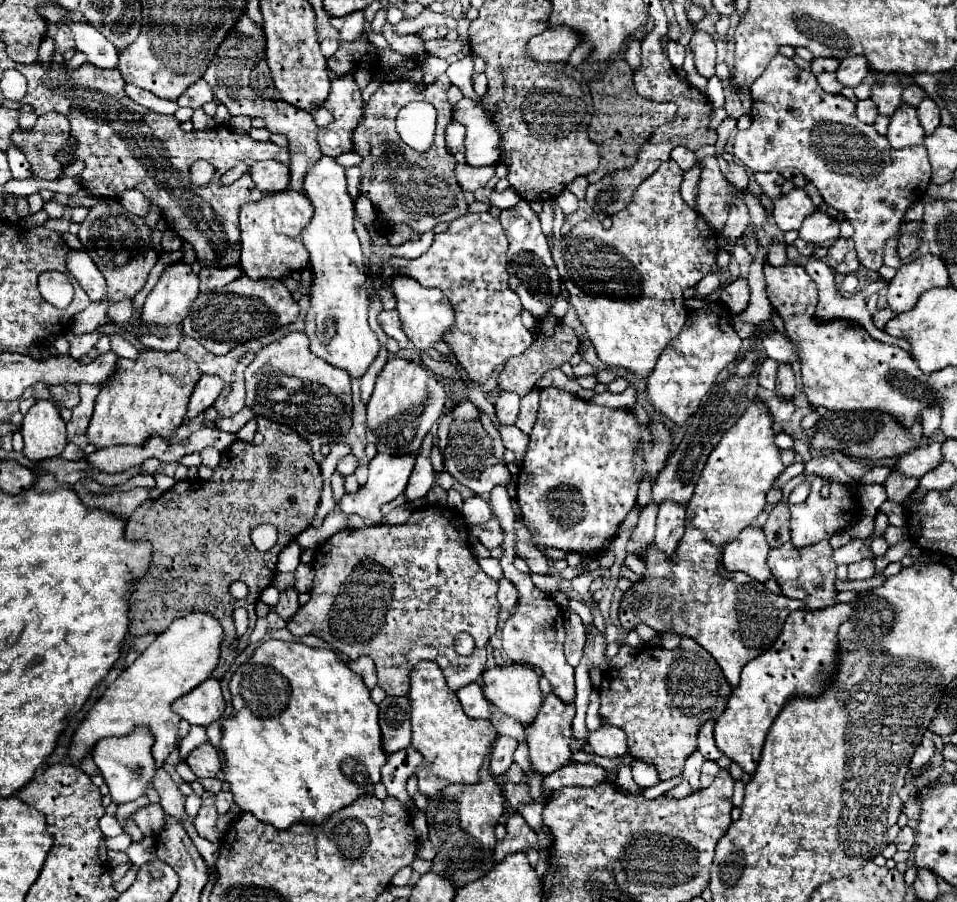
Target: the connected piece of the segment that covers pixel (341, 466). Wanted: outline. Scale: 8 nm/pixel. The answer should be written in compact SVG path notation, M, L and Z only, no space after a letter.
M347 454L347 456L343 456L339 462L337 462L337 470L341 472L341 474L353 474L355 472L355 468L357 468L357 458L353 456L353 454Z

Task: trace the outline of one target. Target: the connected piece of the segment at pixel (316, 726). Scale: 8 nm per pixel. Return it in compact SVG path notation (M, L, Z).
M267 640L253 652L253 656L245 664L241 664L237 668L237 672L233 674L233 678L229 682L229 692L233 696L233 700L231 700L233 702L233 714L221 722L221 746L219 746L219 750L225 756L225 770L223 770L225 776L223 778L229 784L229 792L233 794L233 802L241 808L241 812L249 812L255 818L259 818L261 822L275 826L277 830L287 830L293 822L301 822L301 820L315 820L317 818L317 822L323 822L333 812L355 802L359 796L371 794L373 784L377 784L381 780L379 770L385 764L387 754L381 748L381 730L379 730L379 716L377 716L379 708L369 698L369 690L365 688L361 676L351 672L347 668L345 660L337 652L327 650L327 648L311 648L311 646L305 646L301 642Z

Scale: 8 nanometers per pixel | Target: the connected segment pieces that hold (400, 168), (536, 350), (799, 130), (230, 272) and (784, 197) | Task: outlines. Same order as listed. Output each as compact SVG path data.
M439 80L435 84L429 84L425 92L415 92L415 82L391 82L383 84L371 102L363 110L363 120L353 132L353 144L355 152L363 156L361 164L361 194L369 196L373 206L381 216L397 204L397 212L391 216L391 220L383 218L383 224L409 224L415 232L423 234L433 230L441 222L453 222L455 218L463 216L467 212L467 202L463 198L463 190L459 188L455 180L455 172L449 172L449 176L433 176L431 164L429 164L429 152L419 154L417 150L409 148L399 134L395 132L395 118L403 104L411 100L427 100L437 110L437 134L445 132L445 126L451 122L451 106L447 102L447 90L449 80Z
M557 324L555 334L551 338L543 338L541 334L535 334L535 342L521 354L515 356L513 360L505 362L505 368L499 374L499 390L501 392L515 392L519 396L525 396L527 392L531 392L533 384L551 368L559 368L563 362L569 362L571 356L579 350L579 340L575 336L575 332L565 326L565 324Z
M781 54L771 60L763 76L751 86L751 98L753 106L749 114L753 118L753 124L747 130L735 132L733 156L747 168L759 172L779 172L783 168L799 170L811 184L819 188L827 206L833 206L837 212L847 216L847 220L855 228L853 242L859 262L865 268L877 272L883 266L881 252L885 240L899 230L905 210L913 202L919 202L921 196L925 196L925 190L931 182L931 164L927 158L927 148L889 148L885 136L877 134L871 124L863 124L857 120L851 100L841 94L823 92L811 72L801 70L791 58L785 58Z
M203 266L199 272L201 278L201 292L211 292L215 288L221 288L229 282L233 282L235 278L239 278L243 272L239 266L229 266L229 268L215 268L215 266Z
M793 188L791 192L781 194L781 198L777 198L773 204L775 204L773 218L783 232L799 230L805 216L815 212L813 202L803 188Z

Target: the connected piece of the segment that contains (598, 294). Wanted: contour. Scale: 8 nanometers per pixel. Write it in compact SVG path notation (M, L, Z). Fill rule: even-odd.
M673 160L663 162L655 170L655 174L651 174L635 190L631 204L619 214L611 216L613 226L609 230L605 230L599 220L587 218L573 226L569 236L557 238L551 230L553 210L549 202L543 202L543 212L539 216L541 228L547 232L545 236L549 240L555 266L559 270L561 280L565 282L569 302L577 310L577 316L585 328L587 338L595 346L597 356L607 366L621 366L637 376L649 376L655 368L659 354L673 338L679 336L687 318L687 310L683 306L683 290L695 286L709 272L717 272L721 276L721 284L731 282L729 268L717 266L717 236L713 228L709 228L707 220L683 202L679 194L681 182L683 170L677 168Z

